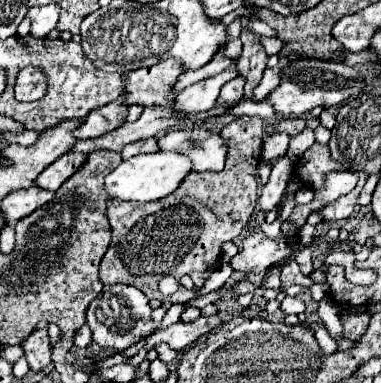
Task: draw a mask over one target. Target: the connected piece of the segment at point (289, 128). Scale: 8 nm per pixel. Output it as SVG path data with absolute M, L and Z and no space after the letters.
M285 119L283 123L277 125L277 131L279 131L279 133L285 131L285 133L289 133L291 137L299 135L303 129L305 129L305 121L301 121L301 119Z

